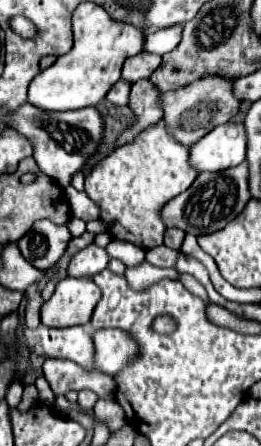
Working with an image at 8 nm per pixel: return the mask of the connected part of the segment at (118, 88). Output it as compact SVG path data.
M119 79L119 81L111 87L111 91L107 93L107 99L109 99L111 103L115 103L115 105L127 105L127 101L129 101L129 91L131 91L131 83L125 81L125 79Z

